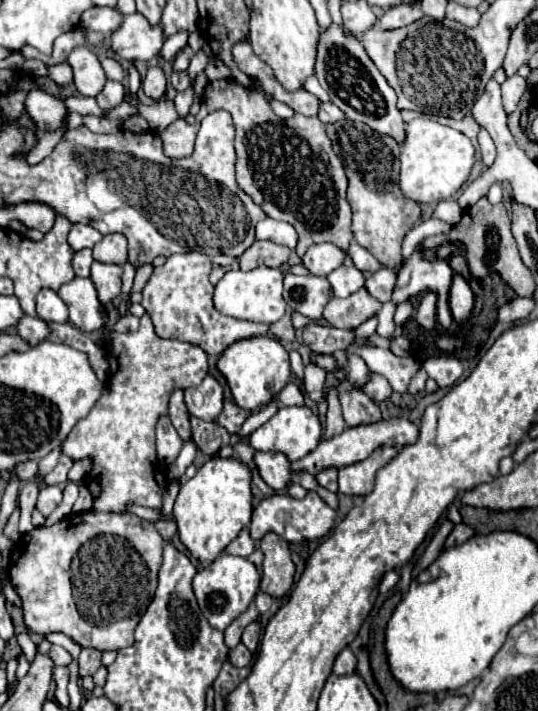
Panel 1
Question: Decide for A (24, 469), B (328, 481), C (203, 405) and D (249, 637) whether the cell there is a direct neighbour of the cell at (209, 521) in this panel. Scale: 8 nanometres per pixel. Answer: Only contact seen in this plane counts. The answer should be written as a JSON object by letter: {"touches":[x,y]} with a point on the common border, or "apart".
{"A":"apart","B":"apart","C":"apart","D":"apart"}

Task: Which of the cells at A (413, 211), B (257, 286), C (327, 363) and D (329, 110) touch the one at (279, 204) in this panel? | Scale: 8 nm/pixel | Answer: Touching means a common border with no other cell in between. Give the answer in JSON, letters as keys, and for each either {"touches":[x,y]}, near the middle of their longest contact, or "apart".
{"A":{"touches":[346,180]},"B":"apart","C":"apart","D":{"touches":[320,120]}}

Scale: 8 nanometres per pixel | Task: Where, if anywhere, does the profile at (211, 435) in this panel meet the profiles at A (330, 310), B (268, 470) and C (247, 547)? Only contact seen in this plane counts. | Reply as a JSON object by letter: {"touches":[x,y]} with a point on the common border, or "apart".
{"A":"apart","B":"apart","C":"apart"}

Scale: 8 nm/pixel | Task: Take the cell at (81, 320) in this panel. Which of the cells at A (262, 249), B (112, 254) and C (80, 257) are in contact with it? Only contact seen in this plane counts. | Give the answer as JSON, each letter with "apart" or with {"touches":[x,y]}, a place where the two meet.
{"A":"apart","B":"apart","C":{"touches":[83,276]}}

